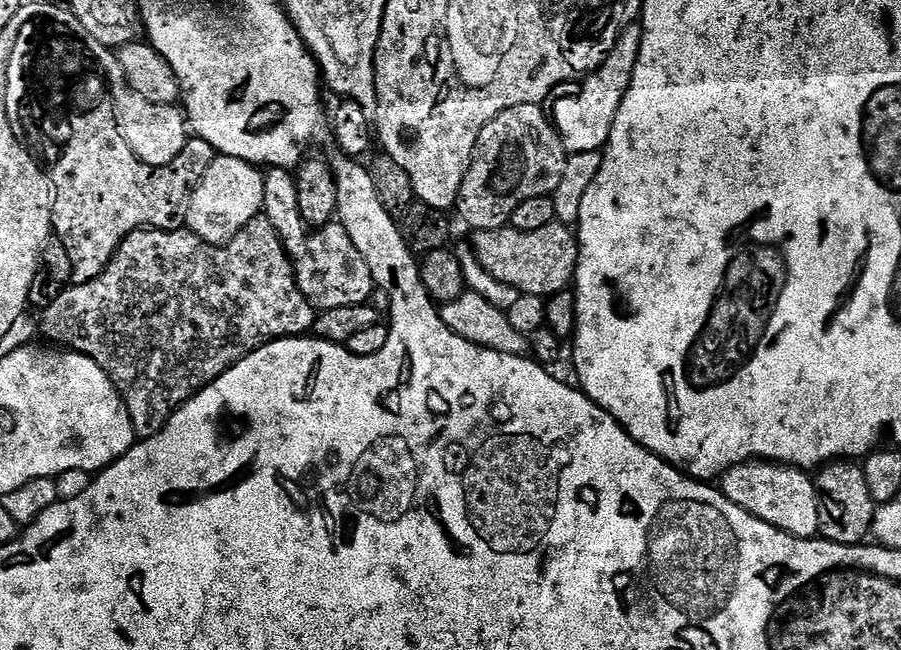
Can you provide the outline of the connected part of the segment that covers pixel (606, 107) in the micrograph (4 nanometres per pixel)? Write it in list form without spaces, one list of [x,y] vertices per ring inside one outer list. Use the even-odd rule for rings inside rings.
[[[639,23],[629,24],[618,38],[618,42],[610,50],[607,59],[604,60],[603,64],[596,67],[596,75],[589,77],[583,83],[578,96],[564,98],[556,102],[552,120],[562,138],[564,149],[569,155],[601,151],[608,143],[618,106],[621,105],[622,98],[625,97],[628,83],[634,74],[634,66],[638,62],[641,38],[642,30]],[[588,97],[598,97],[598,106],[588,106]]]

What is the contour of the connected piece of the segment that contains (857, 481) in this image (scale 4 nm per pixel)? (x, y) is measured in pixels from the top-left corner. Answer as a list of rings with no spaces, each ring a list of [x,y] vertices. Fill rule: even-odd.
[[[841,458],[823,465],[814,479],[818,494],[819,535],[835,544],[863,545],[867,541],[864,539],[869,539],[878,507],[874,498],[870,498],[863,467],[851,459]]]

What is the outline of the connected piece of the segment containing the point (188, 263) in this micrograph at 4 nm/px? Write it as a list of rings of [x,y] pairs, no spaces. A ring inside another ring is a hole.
[[[261,214],[255,216],[228,244],[208,244],[202,238],[198,238],[198,234],[187,230],[163,232],[161,228],[140,228],[137,232],[131,232],[120,243],[118,250],[112,255],[111,262],[104,267],[102,274],[98,274],[98,278],[85,284],[73,283],[65,288],[62,294],[58,294],[58,298],[54,298],[54,302],[48,308],[43,309],[44,321],[41,322],[40,328],[48,339],[45,341],[70,352],[81,352],[83,356],[89,356],[91,360],[98,362],[98,366],[102,366],[102,370],[124,399],[124,405],[130,414],[137,437],[147,438],[162,431],[173,412],[181,404],[192,399],[207,384],[213,384],[225,370],[234,367],[242,357],[249,356],[251,352],[268,344],[271,340],[300,338],[311,333],[312,323],[317,315],[317,309],[312,307],[298,286],[296,270],[292,266],[292,260],[284,244],[280,241],[278,230],[270,226],[268,216]]]

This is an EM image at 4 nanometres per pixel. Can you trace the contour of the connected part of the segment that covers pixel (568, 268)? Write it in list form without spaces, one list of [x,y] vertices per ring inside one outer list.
[[[553,222],[542,230],[523,232],[511,226],[481,228],[471,233],[470,243],[478,262],[498,278],[514,286],[517,292],[545,298],[565,291],[573,283],[578,262],[579,244],[569,225]]]

